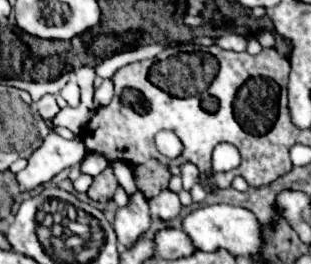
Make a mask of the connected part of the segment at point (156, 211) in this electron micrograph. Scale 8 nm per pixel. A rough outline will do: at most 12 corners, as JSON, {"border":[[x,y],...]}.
{"border":[[171,189],[151,197],[151,213],[171,221],[181,211]]}

